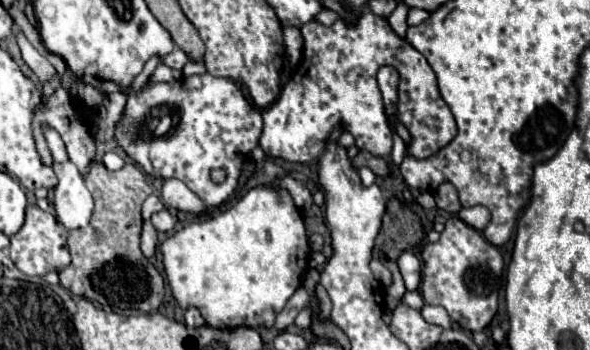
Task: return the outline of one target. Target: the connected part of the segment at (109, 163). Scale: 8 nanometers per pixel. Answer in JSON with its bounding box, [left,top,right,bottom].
[103,153,125,171]

